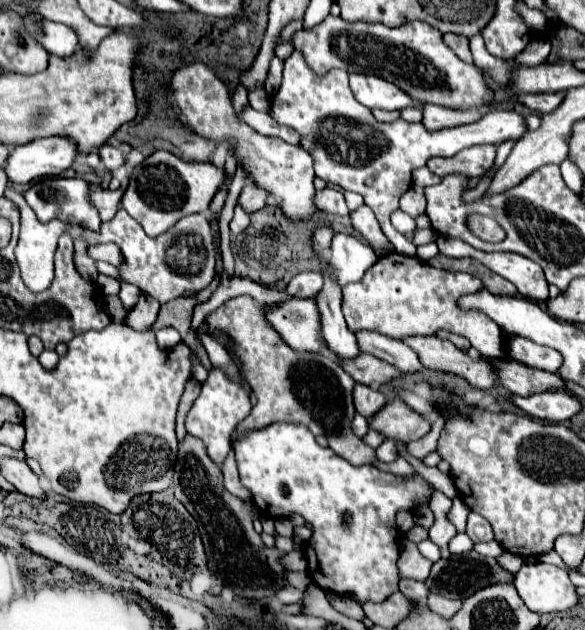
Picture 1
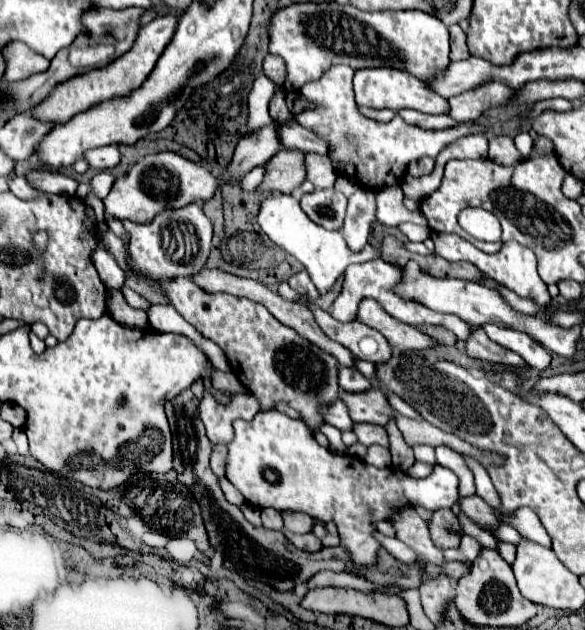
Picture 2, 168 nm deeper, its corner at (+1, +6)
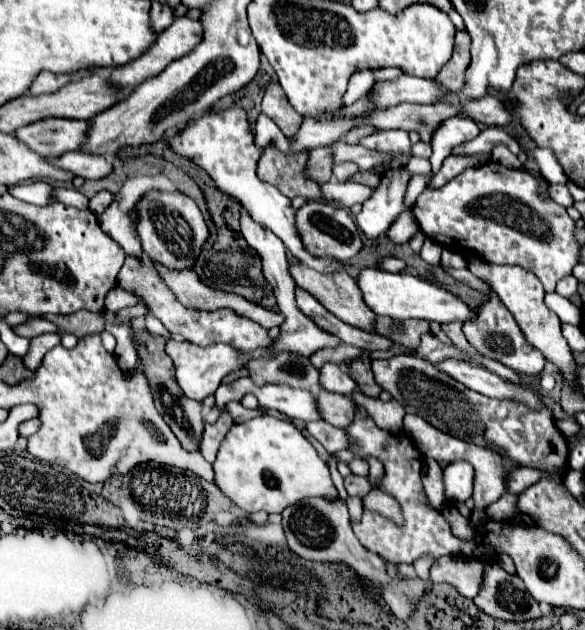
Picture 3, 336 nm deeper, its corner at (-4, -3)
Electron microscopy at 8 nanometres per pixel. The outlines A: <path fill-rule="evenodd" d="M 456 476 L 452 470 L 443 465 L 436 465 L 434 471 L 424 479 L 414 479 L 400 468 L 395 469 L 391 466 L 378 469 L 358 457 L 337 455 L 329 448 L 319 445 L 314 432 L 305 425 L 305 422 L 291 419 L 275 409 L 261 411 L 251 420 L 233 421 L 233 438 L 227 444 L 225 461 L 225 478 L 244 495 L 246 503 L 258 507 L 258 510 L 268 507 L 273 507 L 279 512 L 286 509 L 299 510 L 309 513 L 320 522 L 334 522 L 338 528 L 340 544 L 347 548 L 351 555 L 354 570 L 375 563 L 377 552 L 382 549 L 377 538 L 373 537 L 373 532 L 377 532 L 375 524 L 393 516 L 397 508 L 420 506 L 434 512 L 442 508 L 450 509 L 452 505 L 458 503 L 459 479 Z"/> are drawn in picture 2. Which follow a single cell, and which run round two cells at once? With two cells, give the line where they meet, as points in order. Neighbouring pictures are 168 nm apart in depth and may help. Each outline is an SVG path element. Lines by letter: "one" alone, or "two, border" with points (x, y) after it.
A: one

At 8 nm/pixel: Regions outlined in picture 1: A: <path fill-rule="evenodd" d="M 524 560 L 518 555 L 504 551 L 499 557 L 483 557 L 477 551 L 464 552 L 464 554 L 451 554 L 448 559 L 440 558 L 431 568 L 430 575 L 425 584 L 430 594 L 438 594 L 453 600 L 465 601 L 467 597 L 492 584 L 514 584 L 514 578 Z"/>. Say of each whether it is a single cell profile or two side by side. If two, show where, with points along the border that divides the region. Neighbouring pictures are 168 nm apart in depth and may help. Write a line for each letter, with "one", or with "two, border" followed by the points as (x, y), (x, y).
A: two, border (496, 557), (496, 560), (504, 568), (507, 568), (514, 574)

